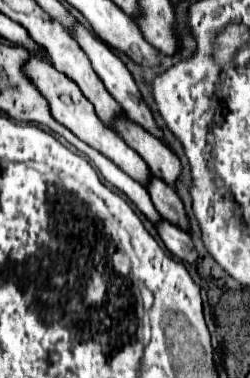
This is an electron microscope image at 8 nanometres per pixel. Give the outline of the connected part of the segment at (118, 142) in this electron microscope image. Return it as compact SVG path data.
M31 58L25 64L25 74L35 82L35 86L39 88L39 92L49 100L51 106L51 114L57 122L61 122L63 126L67 126L77 138L81 138L85 144L89 144L91 148L99 150L103 156L111 158L115 162L115 166L119 166L127 176L131 176L133 180L137 180L139 184L143 184L143 178L147 178L147 174L151 174L147 162L143 162L143 158L129 148L123 138L119 138L119 134L115 134L115 130L111 130L109 126L103 126L103 122L99 122L91 102L87 102L87 98L83 98L83 92L79 90L79 86L67 78L65 74L61 74L59 70L55 70L55 66L51 62L43 62L39 58Z

